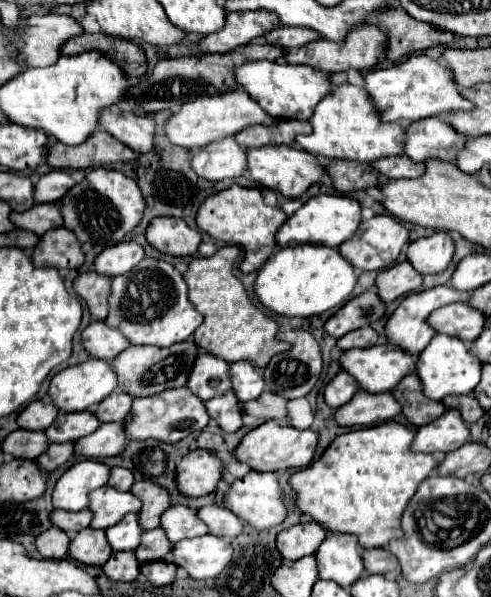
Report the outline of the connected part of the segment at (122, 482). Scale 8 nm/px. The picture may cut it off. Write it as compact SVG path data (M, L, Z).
M111 468L109 472L109 480L107 480L107 486L113 486L115 490L121 490L121 492L127 492L131 490L135 478L131 474L131 470L127 468Z

